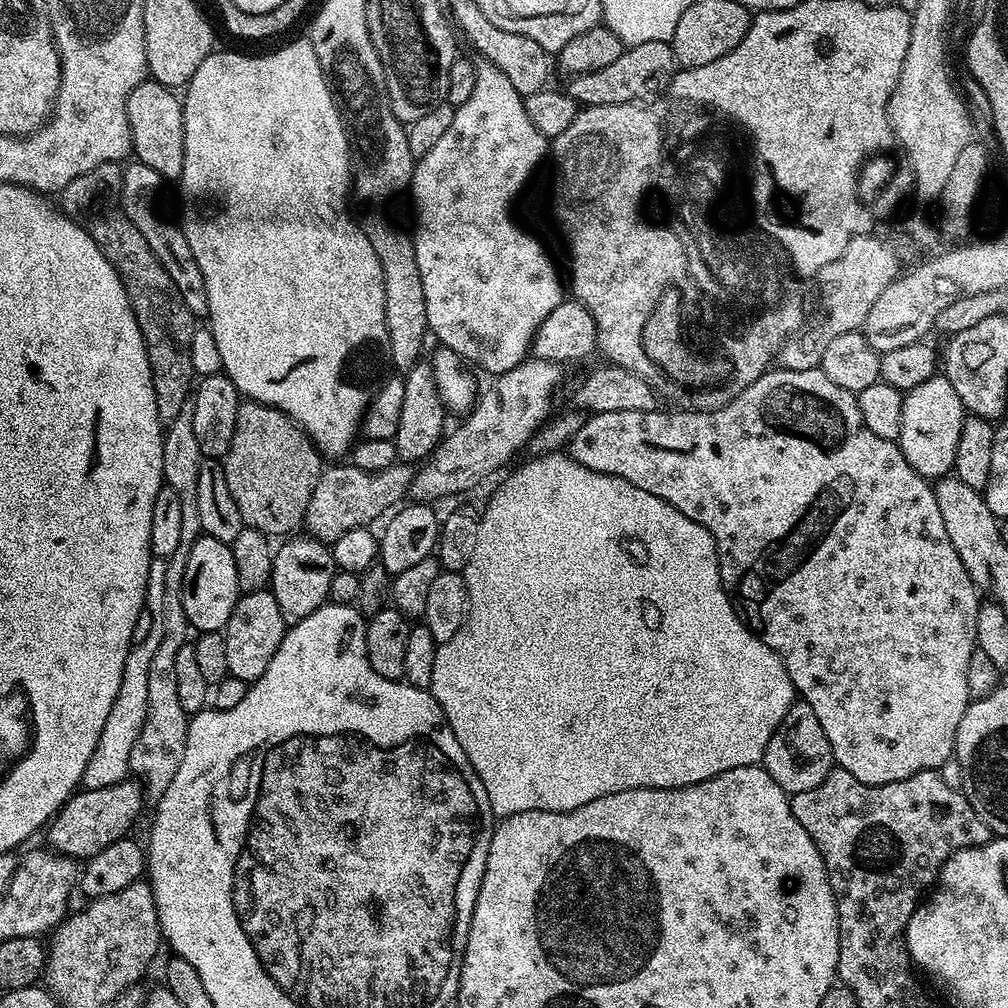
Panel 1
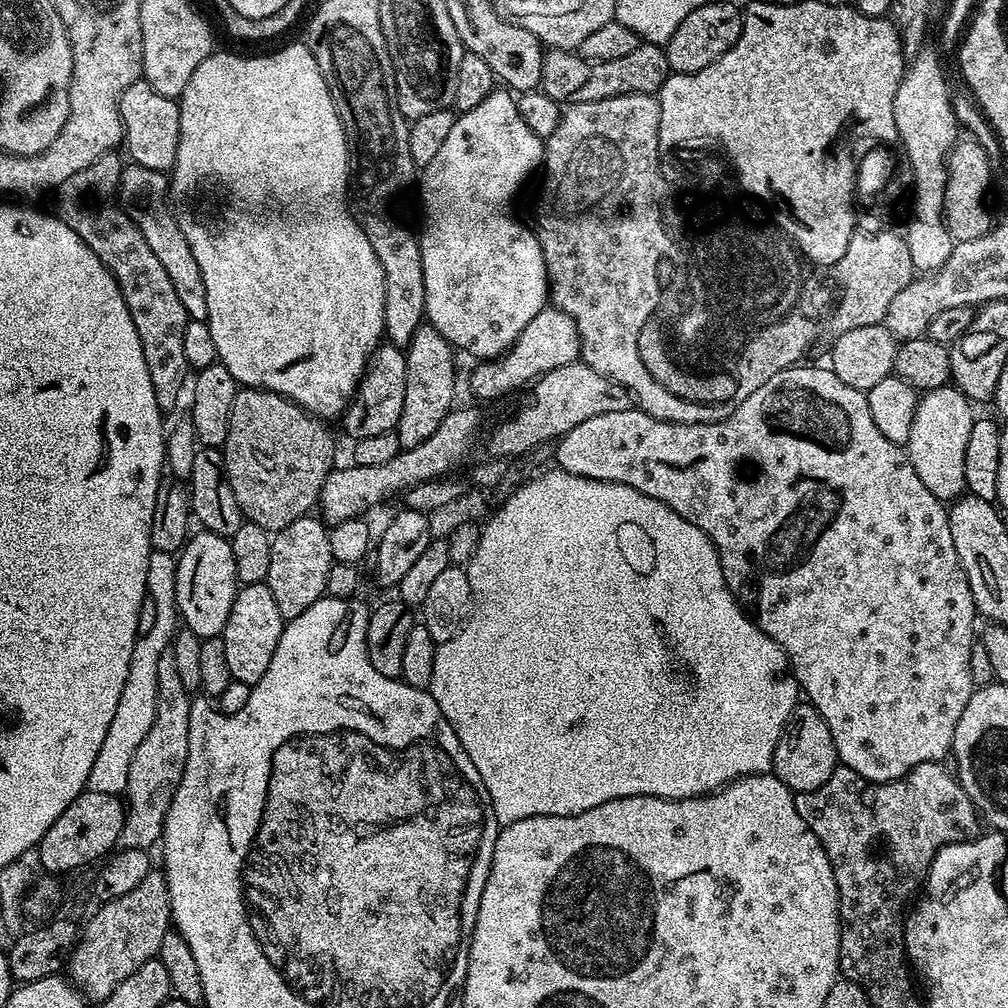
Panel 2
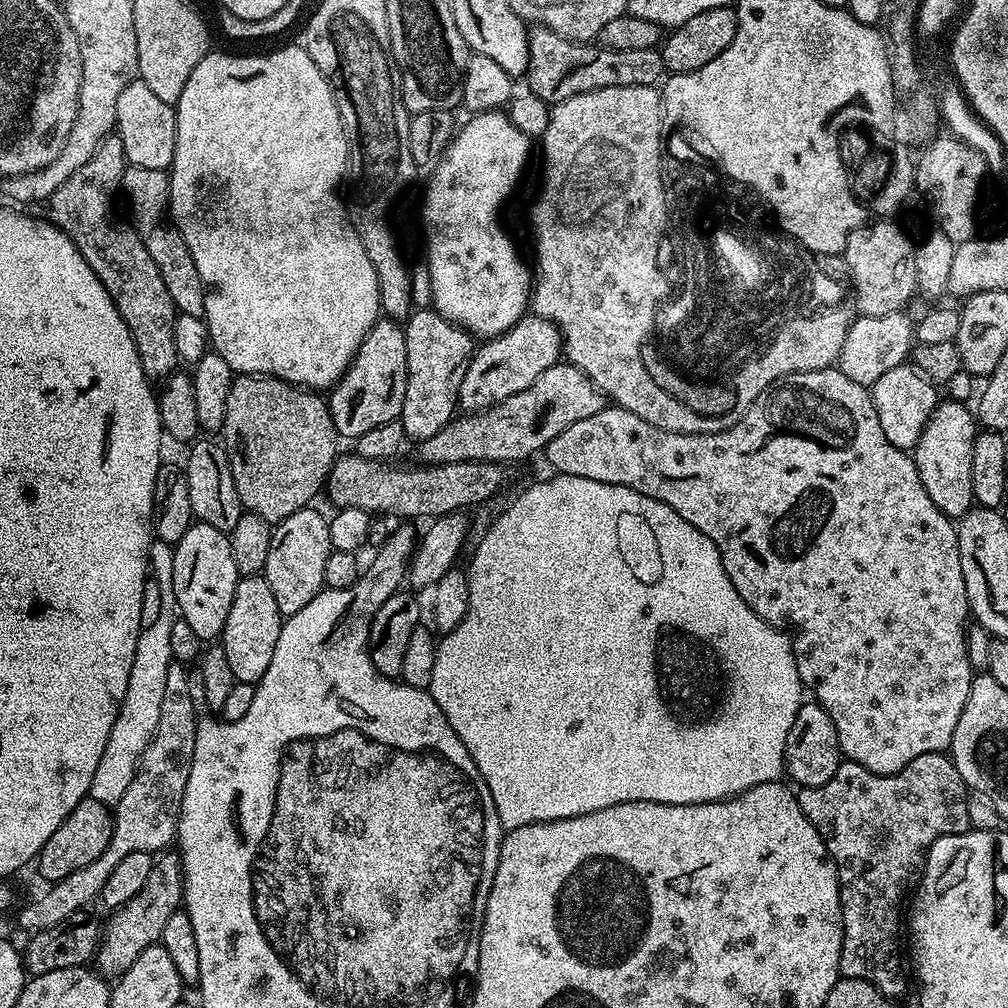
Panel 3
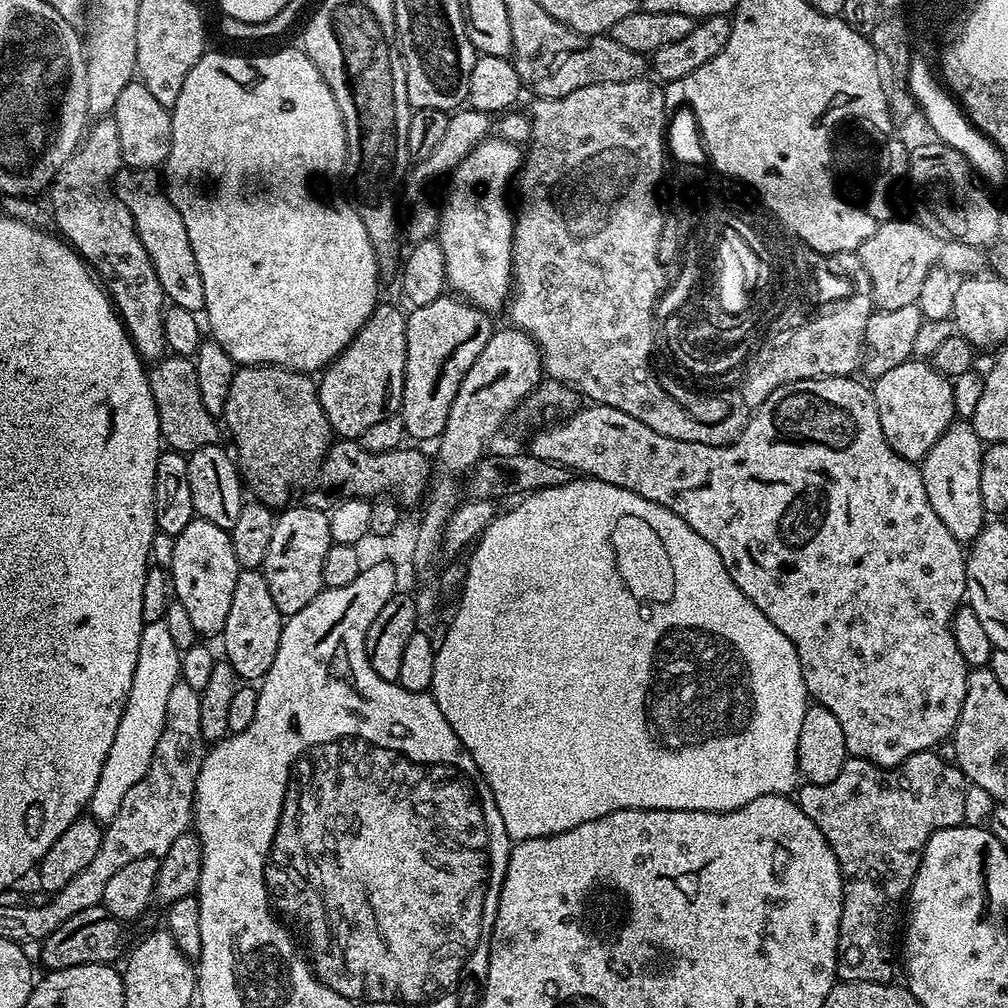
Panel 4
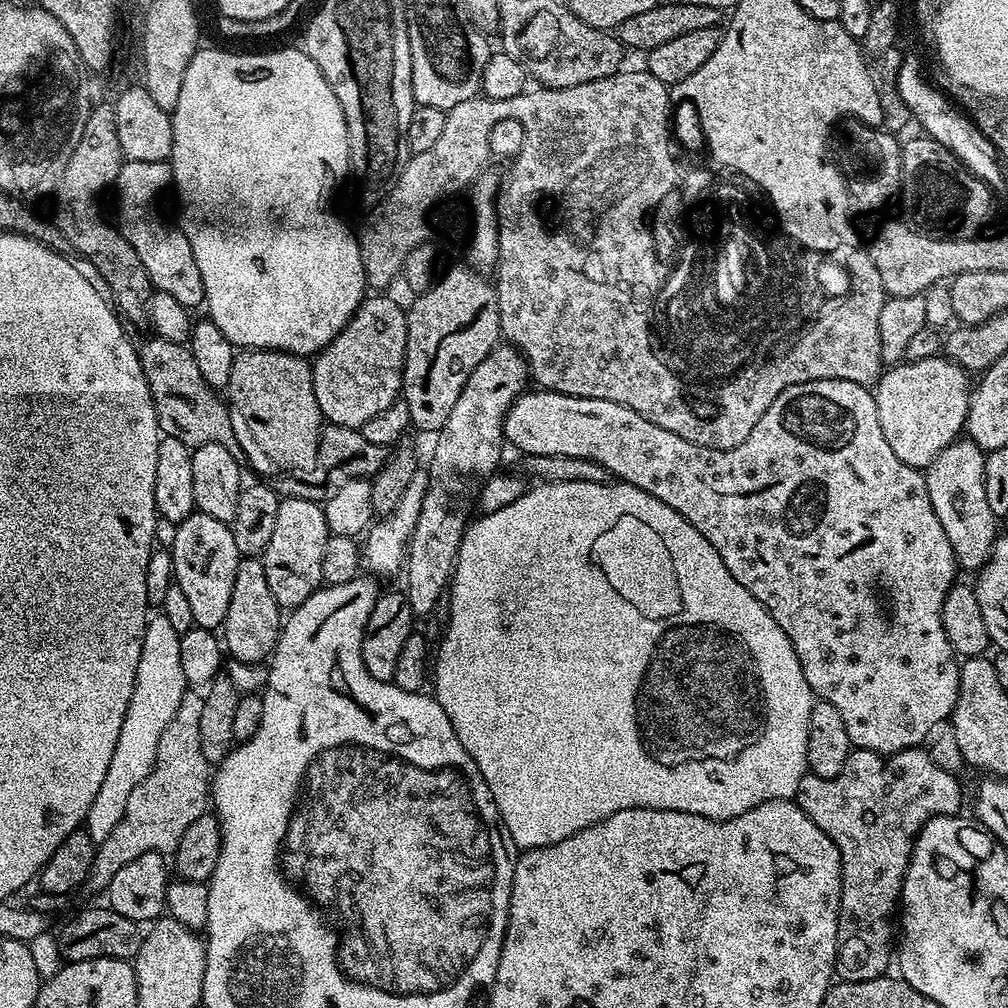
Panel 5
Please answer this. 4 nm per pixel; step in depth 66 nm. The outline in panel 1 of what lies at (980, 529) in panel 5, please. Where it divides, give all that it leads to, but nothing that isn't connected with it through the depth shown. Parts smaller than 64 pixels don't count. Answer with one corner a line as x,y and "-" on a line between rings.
942,374
926,378
926,382
904,393
898,443
906,462
910,462
912,469
925,480
935,482
953,471
954,454
958,454
958,434
962,434
965,415
958,390
954,390

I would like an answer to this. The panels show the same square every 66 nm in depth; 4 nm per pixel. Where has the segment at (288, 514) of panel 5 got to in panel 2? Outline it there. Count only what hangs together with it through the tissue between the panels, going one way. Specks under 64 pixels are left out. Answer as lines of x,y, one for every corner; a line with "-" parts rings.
315,515
298,518
272,536
270,570
266,583
285,621
298,618
302,610
310,610
314,602
321,600
325,595
326,574
330,574
333,563
328,528
325,521

